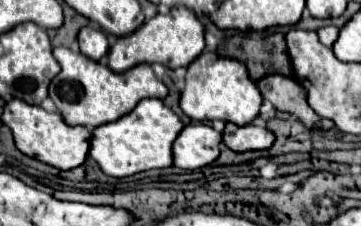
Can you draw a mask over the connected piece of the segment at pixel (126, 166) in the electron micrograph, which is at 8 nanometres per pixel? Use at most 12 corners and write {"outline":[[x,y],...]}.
{"outline":[[160,99],[92,131],[110,177],[172,165],[182,121]]}

